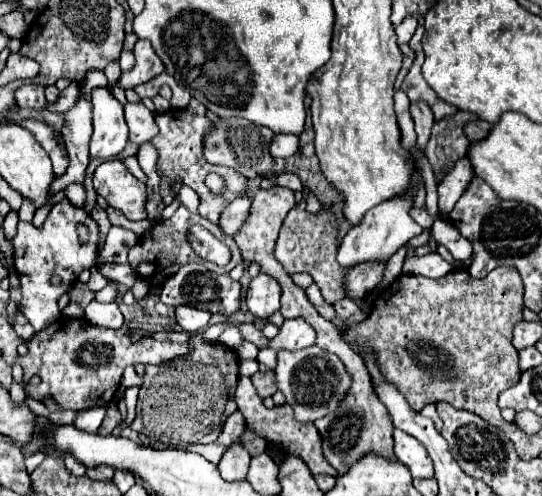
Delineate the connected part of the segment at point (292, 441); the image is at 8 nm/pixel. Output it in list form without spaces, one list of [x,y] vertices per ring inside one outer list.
[[[240,378],[238,380],[238,388],[236,388],[236,404],[238,404],[238,410],[244,414],[246,418],[246,426],[258,434],[258,436],[264,436],[264,440],[272,446],[278,446],[282,452],[286,454],[296,454],[300,456],[306,466],[310,468],[312,474],[328,474],[328,476],[334,476],[334,468],[326,462],[326,458],[322,456],[322,440],[320,440],[320,432],[314,424],[300,424],[296,418],[294,418],[294,411],[292,406],[284,404],[284,406],[274,406],[272,410],[268,410],[263,404],[262,398],[256,394],[252,382],[248,378]]]

